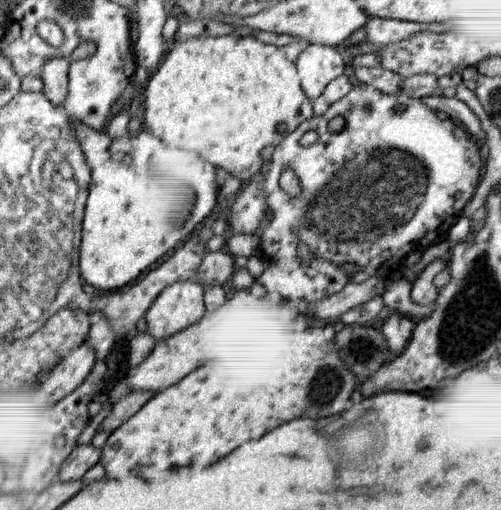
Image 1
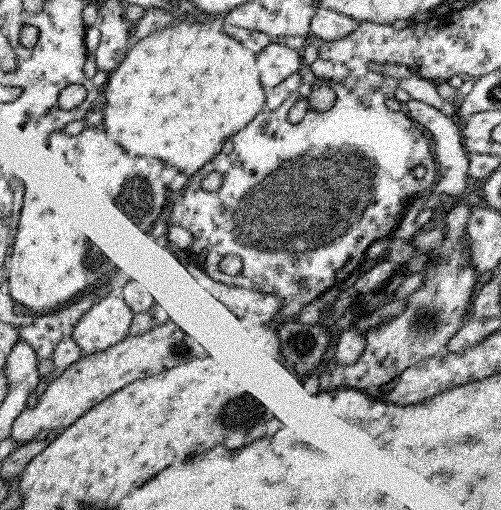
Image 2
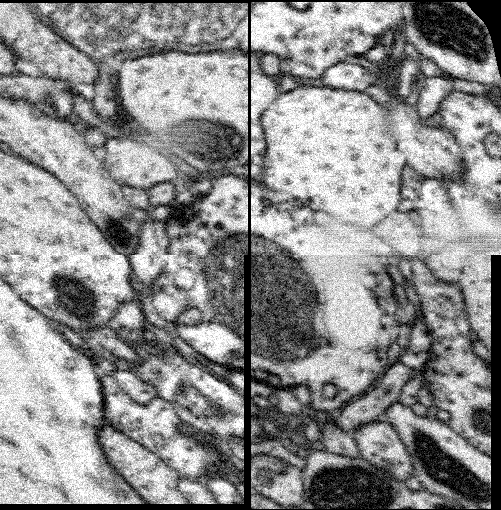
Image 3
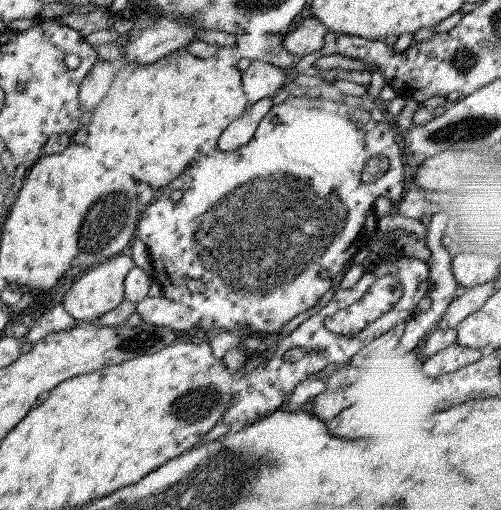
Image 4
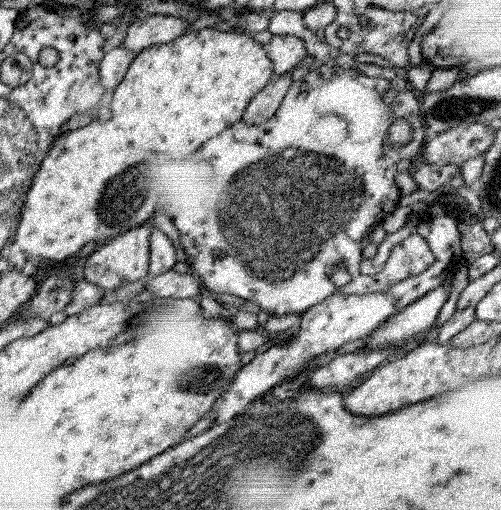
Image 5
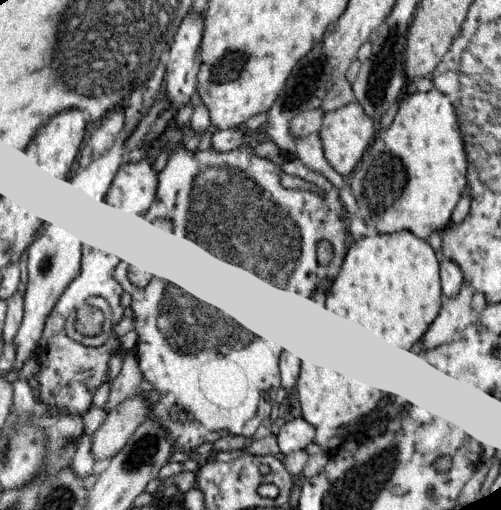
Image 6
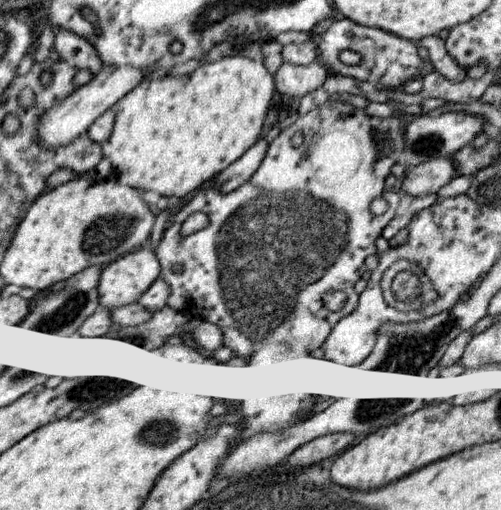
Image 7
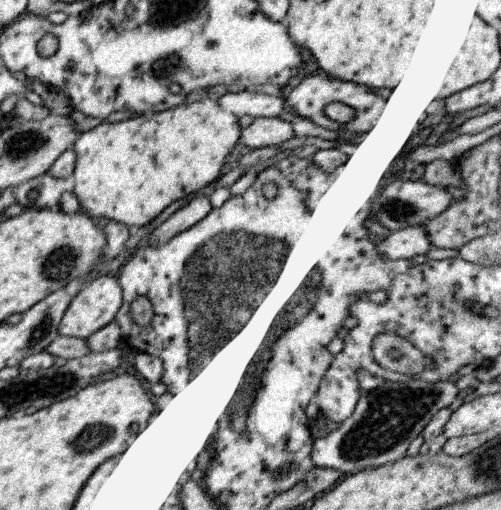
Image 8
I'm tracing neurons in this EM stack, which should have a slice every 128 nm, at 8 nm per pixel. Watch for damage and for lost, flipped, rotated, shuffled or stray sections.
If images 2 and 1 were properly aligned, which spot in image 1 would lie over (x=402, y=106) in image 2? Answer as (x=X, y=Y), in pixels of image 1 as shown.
(x=443, y=115)

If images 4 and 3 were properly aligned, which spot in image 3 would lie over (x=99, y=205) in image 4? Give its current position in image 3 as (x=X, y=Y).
(x=214, y=128)

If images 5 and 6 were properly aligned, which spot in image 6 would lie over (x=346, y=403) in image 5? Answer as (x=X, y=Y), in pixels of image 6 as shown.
(x=82, y=129)

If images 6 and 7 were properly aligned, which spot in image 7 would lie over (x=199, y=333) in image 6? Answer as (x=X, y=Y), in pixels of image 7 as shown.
(x=326, y=214)

